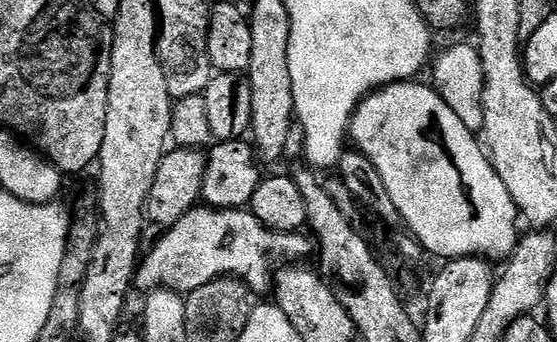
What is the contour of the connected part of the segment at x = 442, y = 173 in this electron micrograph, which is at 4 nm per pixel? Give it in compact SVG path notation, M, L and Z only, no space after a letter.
M400 82L398 84L388 84L387 87L372 92L359 103L359 109L356 110L354 116L351 117L351 127L349 129L349 140L358 151L365 153L373 166L377 166L377 174L381 174L381 178L385 181L385 187L389 190L389 198L393 198L393 206L397 206L399 211L399 220L407 223L406 231L418 240L423 248L424 253L435 256L444 256L444 261L459 260L463 256L478 256L486 258L488 261L496 262L502 256L510 257L512 253L519 247L521 239L521 231L515 223L520 223L521 217L518 208L515 207L513 198L509 198L509 190L505 190L505 182L501 182L501 178L497 174L494 164L491 163L491 157L485 151L484 145L477 141L476 133L470 132L457 114L449 108L442 100L439 93L434 87L426 88L423 84L415 84L419 82Z

